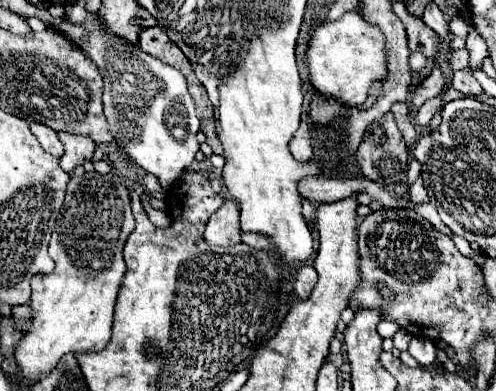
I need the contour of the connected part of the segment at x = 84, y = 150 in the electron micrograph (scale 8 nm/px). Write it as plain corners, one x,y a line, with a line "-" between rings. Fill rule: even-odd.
58,132
62,144
64,144
64,156
60,158
60,166
66,172
72,172
76,166
84,164
86,158
92,158
96,144
88,136
76,136
68,132

